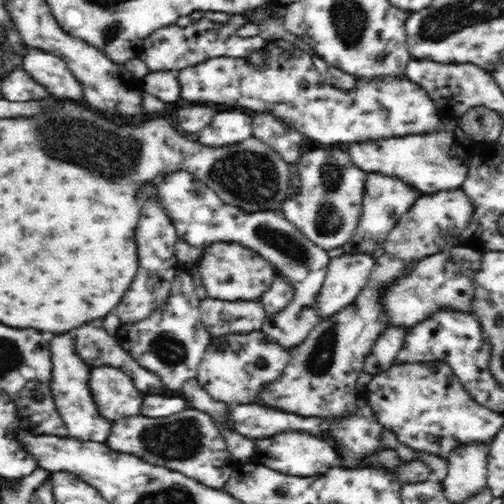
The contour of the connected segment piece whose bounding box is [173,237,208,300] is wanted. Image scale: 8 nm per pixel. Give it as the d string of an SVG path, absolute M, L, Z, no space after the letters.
M177 238L174 246L174 255L176 255L176 266L190 273L193 279L193 286L197 296L203 300L208 297L205 286L201 281L199 273L199 264L203 259L205 247L202 246L190 246L187 242L184 242L181 238Z

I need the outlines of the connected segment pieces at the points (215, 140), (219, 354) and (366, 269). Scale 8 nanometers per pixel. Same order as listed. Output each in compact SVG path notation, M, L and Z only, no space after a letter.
M216 112L212 120L201 131L198 131L195 140L203 145L236 144L253 136L252 113Z
M262 330L247 334L225 333L220 338L214 338L205 349L196 379L214 401L224 401L228 405L253 404L256 400L252 400L252 394L259 392L262 385L281 376L289 356L288 349L278 341L272 341Z
M346 253L329 260L327 275L316 298L320 320L356 300L374 268L371 253Z

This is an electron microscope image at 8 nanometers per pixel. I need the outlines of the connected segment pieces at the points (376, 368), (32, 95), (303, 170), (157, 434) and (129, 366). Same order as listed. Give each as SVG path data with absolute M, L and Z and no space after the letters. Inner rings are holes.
M399 326L386 328L383 334L376 339L372 350L368 352L363 370L375 375L393 367L399 350L404 346L407 330L409 329Z
M22 68L12 71L2 79L1 93L4 100L14 100L14 102L46 100L50 97L49 92Z
M324 148L306 152L296 168L300 191L282 203L284 216L324 249L345 247L359 223L368 174L346 152Z
M185 409L160 419L141 415L121 417L112 423L111 435L105 444L114 450L142 457L149 464L179 470L184 476L212 488L224 487L236 465L218 424L200 409Z
M86 322L75 330L75 351L92 368L120 368L132 379L134 386L144 392L163 385L157 374L140 366L124 348L120 348L116 336L110 336L99 322Z

